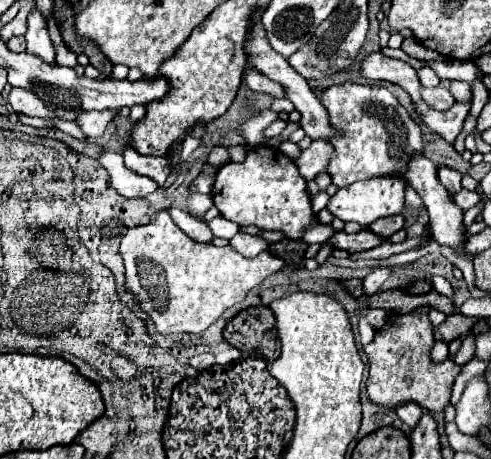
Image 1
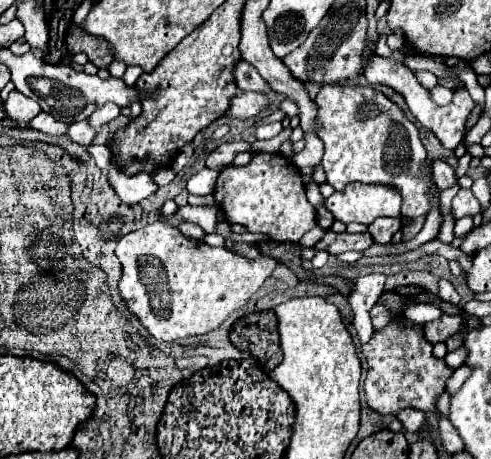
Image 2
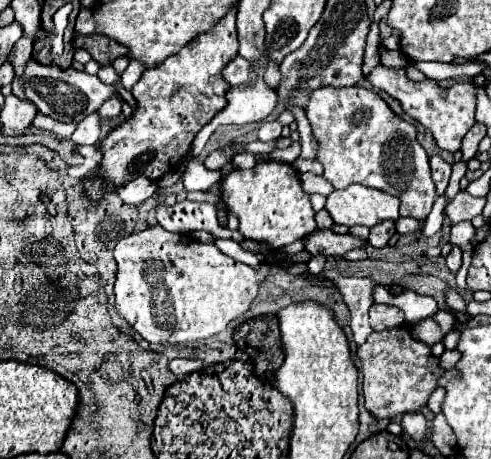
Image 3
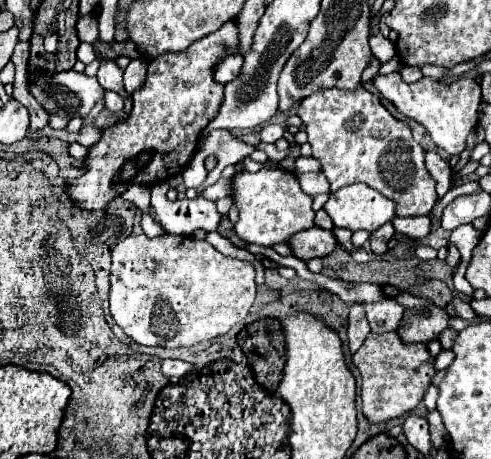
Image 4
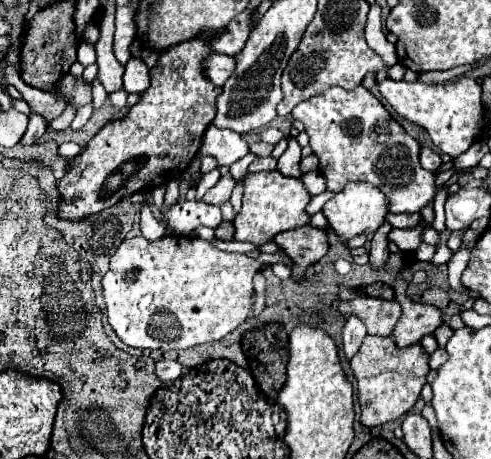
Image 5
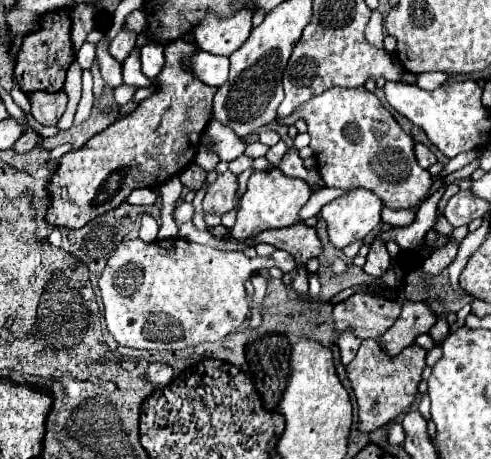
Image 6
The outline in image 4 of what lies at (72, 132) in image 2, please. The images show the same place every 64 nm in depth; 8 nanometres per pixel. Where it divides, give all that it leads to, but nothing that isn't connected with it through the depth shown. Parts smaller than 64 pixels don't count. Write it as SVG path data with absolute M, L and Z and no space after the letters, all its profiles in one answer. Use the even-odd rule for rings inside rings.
M100 100L94 108L92 108L92 112L84 118L84 124L82 124L82 128L80 128L80 134L78 134L78 142L82 144L82 146L86 146L86 148L90 148L92 146L92 142L98 142L100 140L100 130L94 126L94 118L102 112L102 106L104 102Z

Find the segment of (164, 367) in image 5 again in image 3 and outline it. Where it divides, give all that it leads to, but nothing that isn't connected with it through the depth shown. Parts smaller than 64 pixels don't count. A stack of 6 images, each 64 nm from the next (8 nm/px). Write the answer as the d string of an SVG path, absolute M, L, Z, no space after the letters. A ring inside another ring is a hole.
M176 358L176 360L170 360L170 370L182 378L182 376L188 376L190 372L196 372L204 366L202 360L186 360L186 358Z

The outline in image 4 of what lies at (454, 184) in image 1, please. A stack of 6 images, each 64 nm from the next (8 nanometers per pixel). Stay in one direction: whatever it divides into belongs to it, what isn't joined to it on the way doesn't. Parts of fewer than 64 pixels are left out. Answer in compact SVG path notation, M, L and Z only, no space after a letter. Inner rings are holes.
M428 152L426 154L426 168L428 168L430 176L436 180L436 192L438 196L444 196L450 190L452 168L436 152Z

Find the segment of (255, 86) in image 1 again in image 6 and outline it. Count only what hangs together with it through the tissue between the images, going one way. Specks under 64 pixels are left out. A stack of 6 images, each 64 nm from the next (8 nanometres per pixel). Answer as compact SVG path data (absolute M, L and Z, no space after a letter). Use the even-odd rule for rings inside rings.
M196 52L190 60L190 70L196 74L198 80L202 80L208 86L220 86L224 80L228 80L228 58L226 56L216 56L210 52Z

